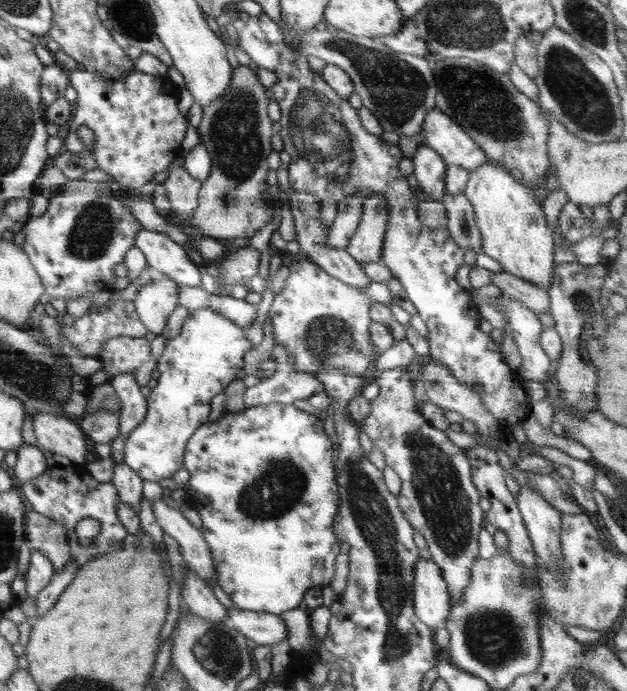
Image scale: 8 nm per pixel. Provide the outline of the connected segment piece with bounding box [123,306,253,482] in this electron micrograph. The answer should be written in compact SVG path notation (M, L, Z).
M209 306L191 312L182 324L180 333L175 338L167 340L165 350L157 359L160 377L156 387L151 390L150 396L146 399L146 418L128 435L123 462L142 480L160 482L178 472L183 467L188 439L198 427L208 421L212 398L223 393L224 388L236 380L236 374L244 366L244 354L252 349L252 342L246 339L243 329L226 316L213 311Z

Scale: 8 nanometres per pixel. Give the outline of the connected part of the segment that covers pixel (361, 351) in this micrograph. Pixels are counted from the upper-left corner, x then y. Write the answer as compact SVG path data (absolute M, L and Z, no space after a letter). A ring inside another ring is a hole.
M292 257L290 274L282 290L274 295L268 316L274 327L274 347L282 343L290 363L318 377L322 369L346 369L362 375L374 360L369 325L370 306L378 302L389 306L390 291L384 282L371 280L364 291L329 275L320 265L303 257Z

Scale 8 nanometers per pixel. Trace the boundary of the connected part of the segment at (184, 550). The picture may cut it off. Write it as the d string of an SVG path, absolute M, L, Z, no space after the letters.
M162 498L152 500L152 512L158 526L178 542L180 554L188 562L188 567L207 584L218 584L214 560L202 532L180 511L166 505Z

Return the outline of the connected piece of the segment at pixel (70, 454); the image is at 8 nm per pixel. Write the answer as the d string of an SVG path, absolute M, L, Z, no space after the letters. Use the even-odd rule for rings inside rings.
M38 413L32 421L38 446L68 457L72 464L86 466L87 444L82 429L64 415Z

